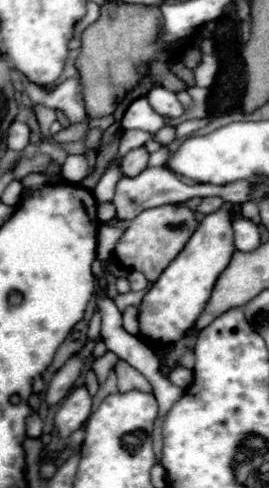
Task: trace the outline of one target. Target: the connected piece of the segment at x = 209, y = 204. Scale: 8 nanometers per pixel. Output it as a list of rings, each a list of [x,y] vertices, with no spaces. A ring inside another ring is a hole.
[[[204,197],[194,211],[200,215],[208,215],[212,211],[218,211],[222,205],[224,205],[224,199],[220,199],[220,197]]]

